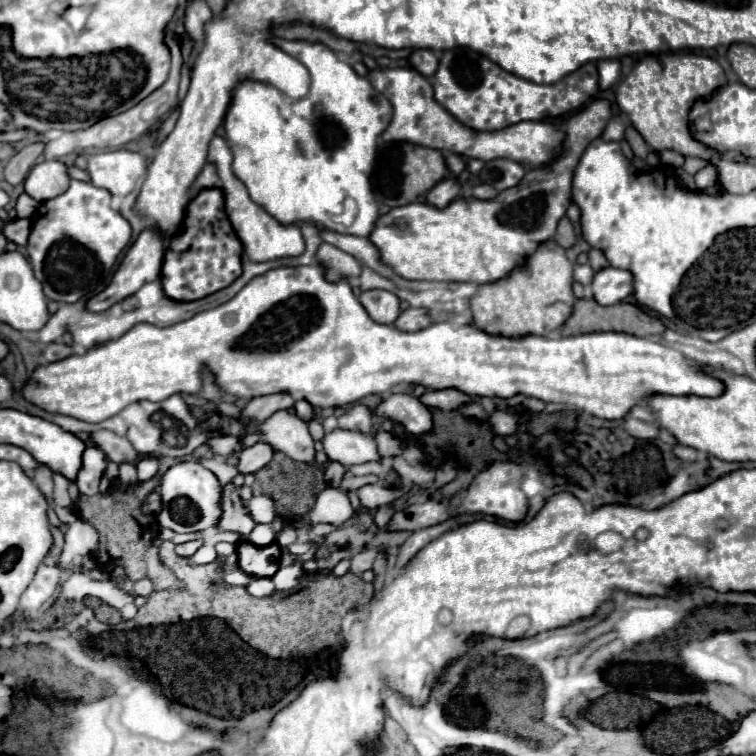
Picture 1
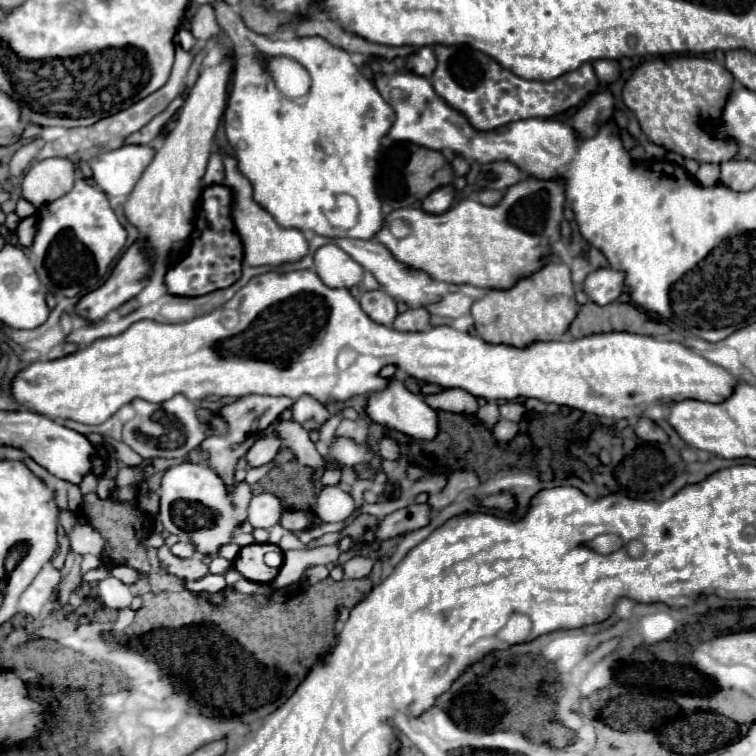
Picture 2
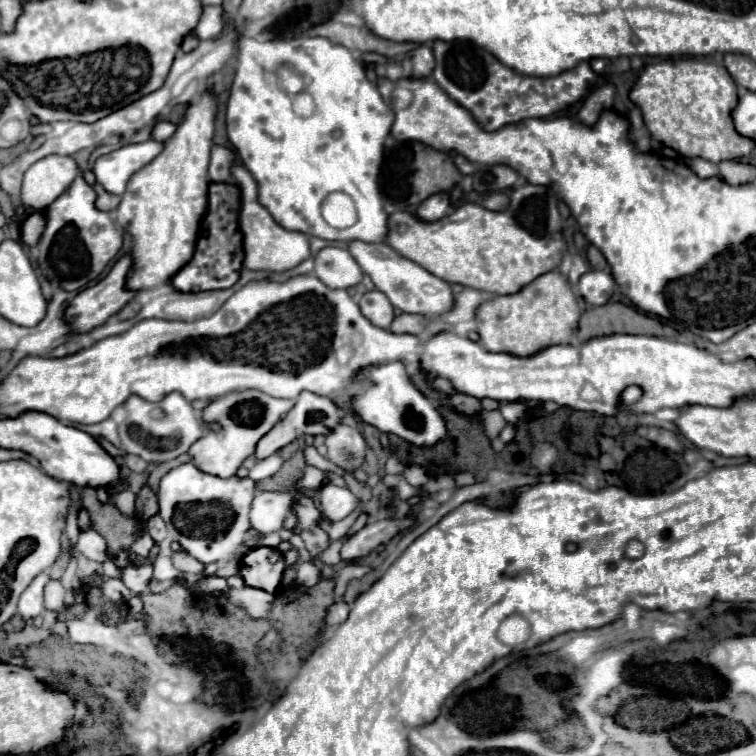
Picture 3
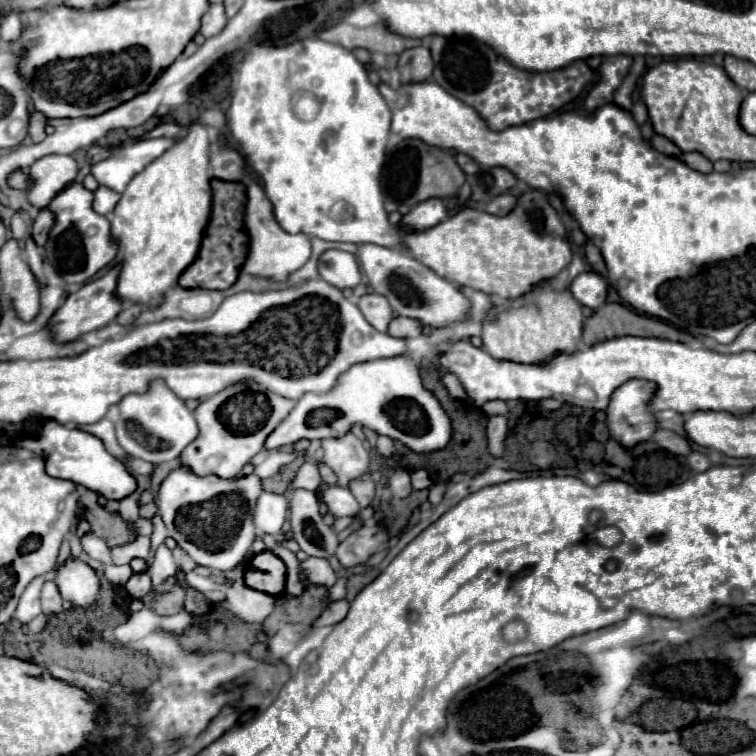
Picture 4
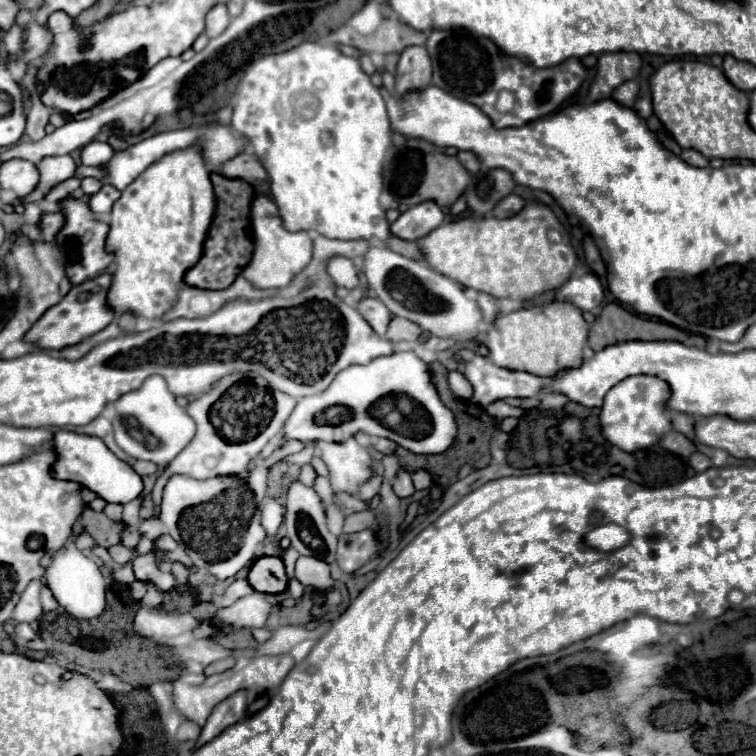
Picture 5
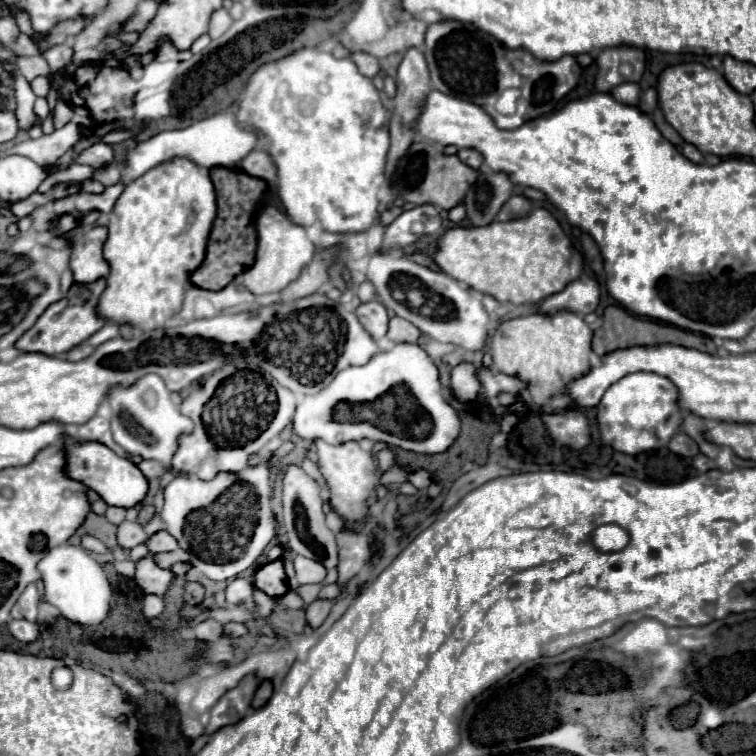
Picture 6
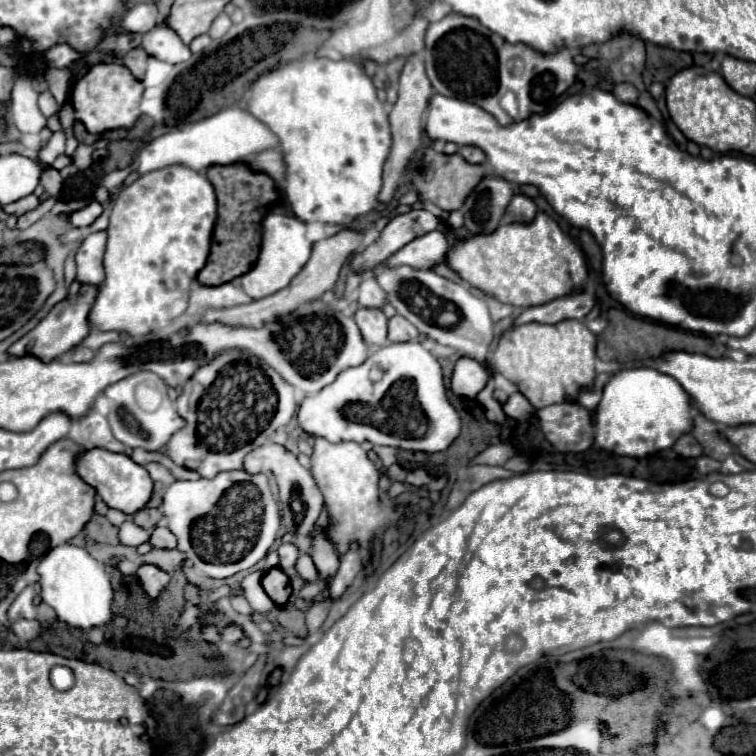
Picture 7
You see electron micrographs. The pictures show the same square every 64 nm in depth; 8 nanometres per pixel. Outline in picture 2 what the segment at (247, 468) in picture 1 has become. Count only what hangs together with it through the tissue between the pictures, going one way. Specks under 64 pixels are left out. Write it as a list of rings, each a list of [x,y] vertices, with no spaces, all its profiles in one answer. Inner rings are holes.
[[[270,432],[270,434],[258,438],[256,444],[254,444],[254,446],[248,450],[248,454],[246,454],[248,464],[250,464],[250,466],[262,466],[262,464],[274,460],[280,444],[282,444],[282,442],[280,442],[280,438],[278,438],[276,432]]]

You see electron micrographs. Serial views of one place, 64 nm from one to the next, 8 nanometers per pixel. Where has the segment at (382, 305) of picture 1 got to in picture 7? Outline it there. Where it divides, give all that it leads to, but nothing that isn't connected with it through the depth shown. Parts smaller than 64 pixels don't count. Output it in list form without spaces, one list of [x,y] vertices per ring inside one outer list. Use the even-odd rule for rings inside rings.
[[[358,310],[354,320],[362,332],[362,338],[370,346],[380,346],[386,342],[386,324],[388,318],[382,310]]]

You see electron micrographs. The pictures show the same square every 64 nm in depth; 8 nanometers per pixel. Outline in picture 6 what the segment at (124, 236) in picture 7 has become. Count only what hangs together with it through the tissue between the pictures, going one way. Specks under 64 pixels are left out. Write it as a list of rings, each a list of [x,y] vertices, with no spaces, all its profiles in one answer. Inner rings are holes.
[[[186,158],[164,162],[130,182],[116,200],[104,258],[110,264],[106,288],[96,312],[106,322],[130,324],[154,330],[182,310],[190,276],[206,256],[206,244],[216,218],[216,194],[208,170],[200,170]]]

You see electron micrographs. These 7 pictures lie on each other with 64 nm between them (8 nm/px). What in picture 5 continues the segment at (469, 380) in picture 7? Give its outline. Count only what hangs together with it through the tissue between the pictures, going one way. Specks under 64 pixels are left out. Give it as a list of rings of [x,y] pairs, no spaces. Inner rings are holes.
[[[458,370],[450,372],[450,376],[448,376],[448,384],[450,384],[452,394],[454,394],[456,398],[460,398],[460,400],[470,400],[472,394],[474,394],[472,384],[468,382],[468,378],[466,378],[462,372],[458,372]]]

